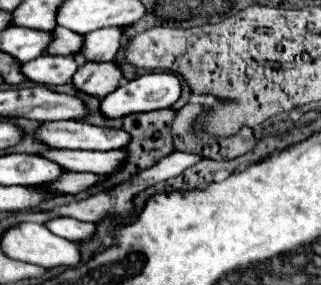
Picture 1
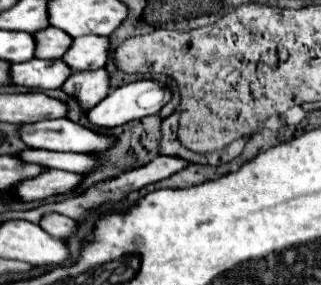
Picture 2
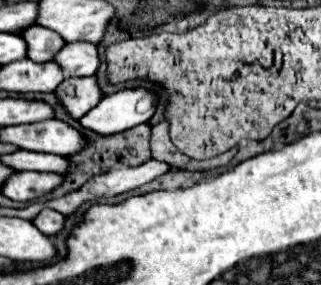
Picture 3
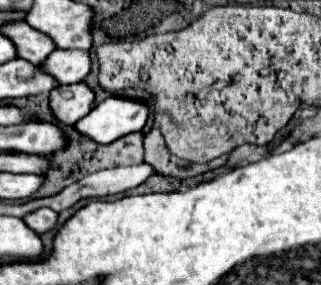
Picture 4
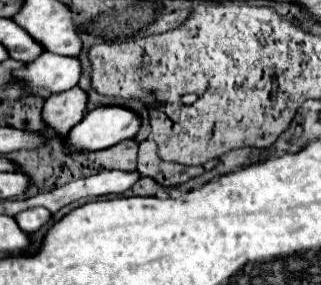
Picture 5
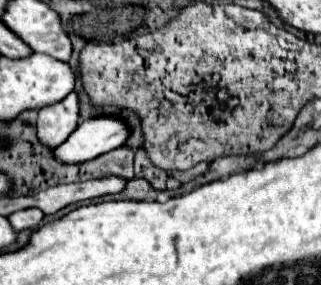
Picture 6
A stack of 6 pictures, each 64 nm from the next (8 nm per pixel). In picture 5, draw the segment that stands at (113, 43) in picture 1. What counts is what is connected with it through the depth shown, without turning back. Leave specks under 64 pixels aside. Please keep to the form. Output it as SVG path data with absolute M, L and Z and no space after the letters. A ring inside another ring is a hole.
M44 52L26 68L16 72L18 80L26 84L32 96L50 96L68 90L78 84L82 74L82 62L76 56L60 56L54 52Z

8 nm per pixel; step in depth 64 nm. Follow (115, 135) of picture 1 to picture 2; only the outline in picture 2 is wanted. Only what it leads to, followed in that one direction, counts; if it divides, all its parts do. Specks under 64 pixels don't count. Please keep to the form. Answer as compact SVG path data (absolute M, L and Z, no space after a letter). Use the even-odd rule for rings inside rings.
M68 118L42 120L36 124L24 124L20 128L22 140L30 148L44 148L54 152L104 152L116 144L116 136L90 130Z

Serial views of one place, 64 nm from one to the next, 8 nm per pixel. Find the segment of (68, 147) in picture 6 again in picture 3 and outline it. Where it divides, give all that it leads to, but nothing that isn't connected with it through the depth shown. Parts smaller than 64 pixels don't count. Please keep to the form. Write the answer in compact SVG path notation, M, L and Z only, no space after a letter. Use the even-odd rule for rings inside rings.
M144 86L124 88L104 96L96 108L80 118L80 124L98 134L116 134L148 122L154 116L156 106L158 96L152 90Z

